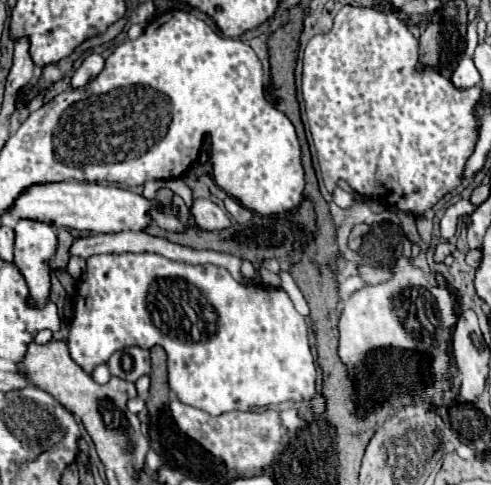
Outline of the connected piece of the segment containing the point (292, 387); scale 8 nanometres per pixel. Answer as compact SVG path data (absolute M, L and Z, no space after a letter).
M156 253L92 255L92 259L86 261L86 271L82 273L80 285L78 285L76 309L74 309L74 319L72 319L72 325L70 325L70 335L68 335L70 355L80 367L84 367L84 371L90 373L94 365L106 363L112 353L122 350L124 347L132 347L132 345L138 345L138 347L145 349L151 349L156 345L164 347L168 358L168 384L172 392L176 393L176 397L182 403L188 403L196 409L202 409L210 415L220 415L224 411L234 411L234 409L248 411L254 405L264 407L264 405L282 403L282 401L302 403L302 401L306 401L308 397L312 397L316 393L316 365L314 365L314 357L312 357L310 343L308 343L308 325L304 325L304 317L294 309L286 291L264 287L264 285L238 283L226 269L216 267L216 265L188 265L188 263L170 261L170 259L166 259L162 255L156 255Z

